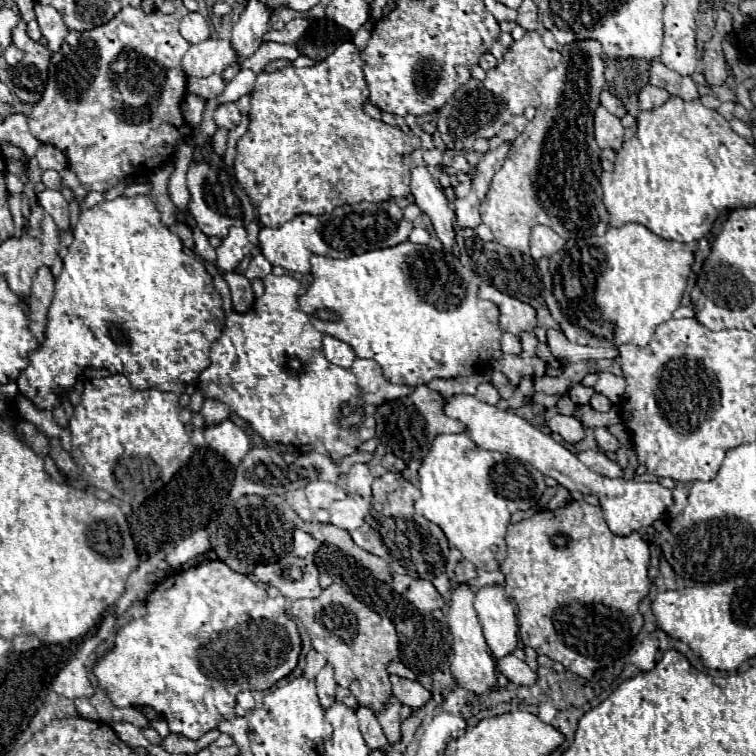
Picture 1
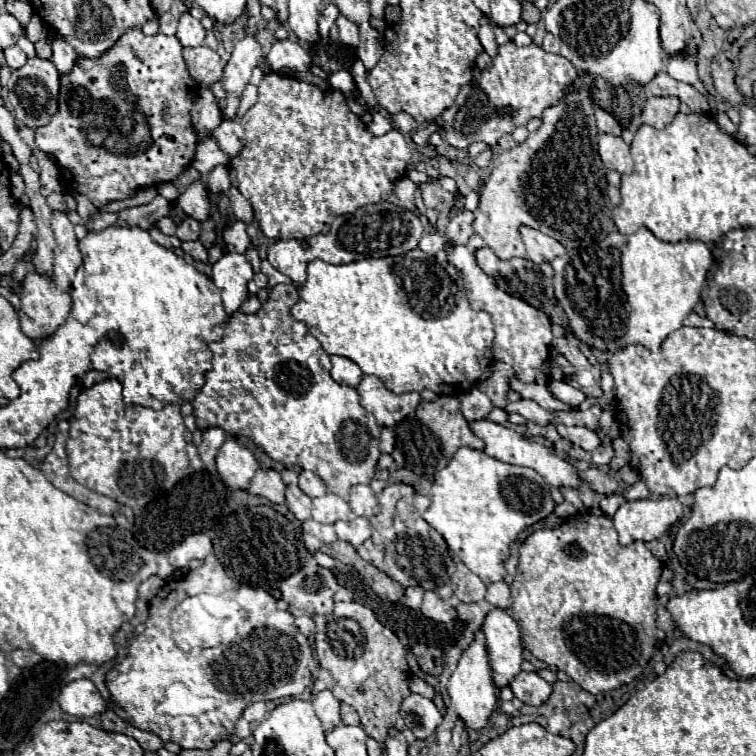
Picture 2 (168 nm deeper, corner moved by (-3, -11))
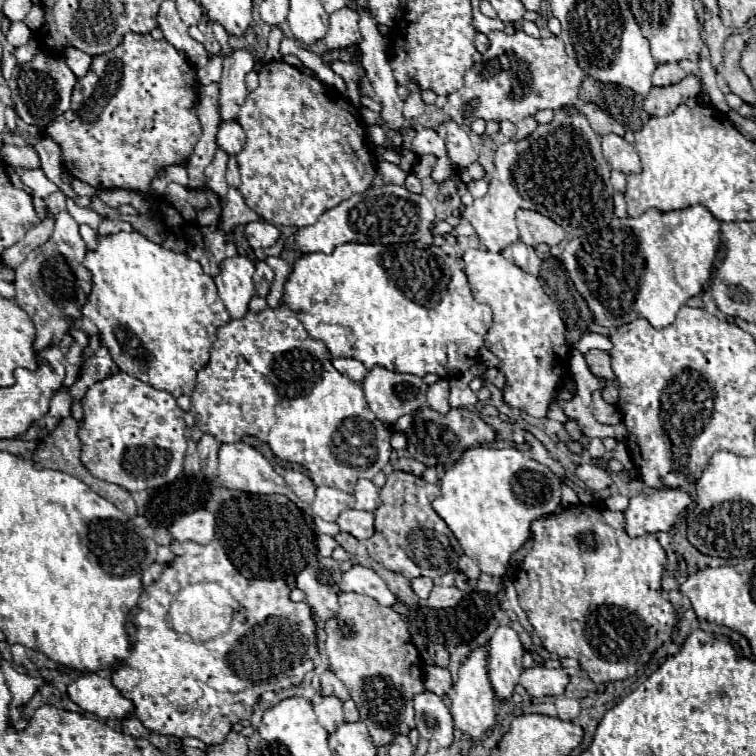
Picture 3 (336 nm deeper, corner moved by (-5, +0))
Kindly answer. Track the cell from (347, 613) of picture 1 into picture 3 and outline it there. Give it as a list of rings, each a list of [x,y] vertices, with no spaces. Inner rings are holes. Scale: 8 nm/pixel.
[[[356,592],[340,594],[338,602],[338,616],[326,622],[326,654],[330,670],[350,690],[360,712],[360,722],[366,724],[374,746],[388,746],[396,736],[408,736],[414,728],[412,700],[426,690],[418,666],[418,650],[412,644],[406,622],[392,608],[380,606],[374,598]]]

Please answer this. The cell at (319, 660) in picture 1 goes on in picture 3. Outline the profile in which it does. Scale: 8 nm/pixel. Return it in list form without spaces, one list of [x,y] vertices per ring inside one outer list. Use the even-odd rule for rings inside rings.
[[[326,670],[326,672],[322,674],[320,684],[322,684],[322,694],[324,694],[324,696],[336,696],[336,698],[340,698],[342,702],[346,702],[346,700],[350,698],[346,686],[344,686],[330,670]]]

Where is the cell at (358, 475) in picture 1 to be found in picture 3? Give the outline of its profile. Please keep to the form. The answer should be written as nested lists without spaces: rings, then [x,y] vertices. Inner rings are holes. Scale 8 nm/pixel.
[[[358,480],[356,484],[356,508],[358,510],[368,510],[368,512],[374,512],[380,504],[380,498],[378,498],[380,490],[370,482],[370,480]]]

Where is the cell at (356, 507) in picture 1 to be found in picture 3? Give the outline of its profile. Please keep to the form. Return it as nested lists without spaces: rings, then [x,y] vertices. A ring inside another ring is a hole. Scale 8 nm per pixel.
[[[344,510],[338,516],[340,532],[348,532],[358,540],[366,540],[374,534],[374,514],[364,510]]]

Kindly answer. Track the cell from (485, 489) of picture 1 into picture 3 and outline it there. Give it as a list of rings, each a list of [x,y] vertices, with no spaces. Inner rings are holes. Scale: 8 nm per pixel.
[[[474,446],[462,454],[462,458],[446,472],[446,476],[440,480],[442,496],[434,500],[434,510],[436,514],[448,524],[448,528],[454,532],[458,538],[462,550],[466,556],[474,558],[480,566],[482,572],[492,574],[492,576],[504,576],[510,556],[524,546],[524,542],[532,536],[532,522],[552,514],[558,504],[560,504],[560,478],[556,474],[524,456],[516,448],[490,448],[490,446]]]

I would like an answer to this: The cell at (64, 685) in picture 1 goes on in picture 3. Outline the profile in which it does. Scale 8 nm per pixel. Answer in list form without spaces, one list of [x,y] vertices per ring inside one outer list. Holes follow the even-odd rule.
[[[102,674],[78,676],[68,686],[68,694],[80,708],[104,720],[124,720],[134,712],[132,700],[124,698]]]

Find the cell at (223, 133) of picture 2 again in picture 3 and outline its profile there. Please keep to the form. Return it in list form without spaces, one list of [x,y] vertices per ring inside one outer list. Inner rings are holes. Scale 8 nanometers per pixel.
[[[222,122],[218,130],[218,146],[226,154],[238,154],[246,144],[246,134],[238,122]]]

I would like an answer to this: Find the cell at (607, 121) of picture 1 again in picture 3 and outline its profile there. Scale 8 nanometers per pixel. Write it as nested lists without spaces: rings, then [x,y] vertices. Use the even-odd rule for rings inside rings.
[[[608,134],[602,138],[602,152],[612,166],[612,170],[624,172],[624,174],[640,174],[640,158],[632,144],[628,144],[622,136]]]

